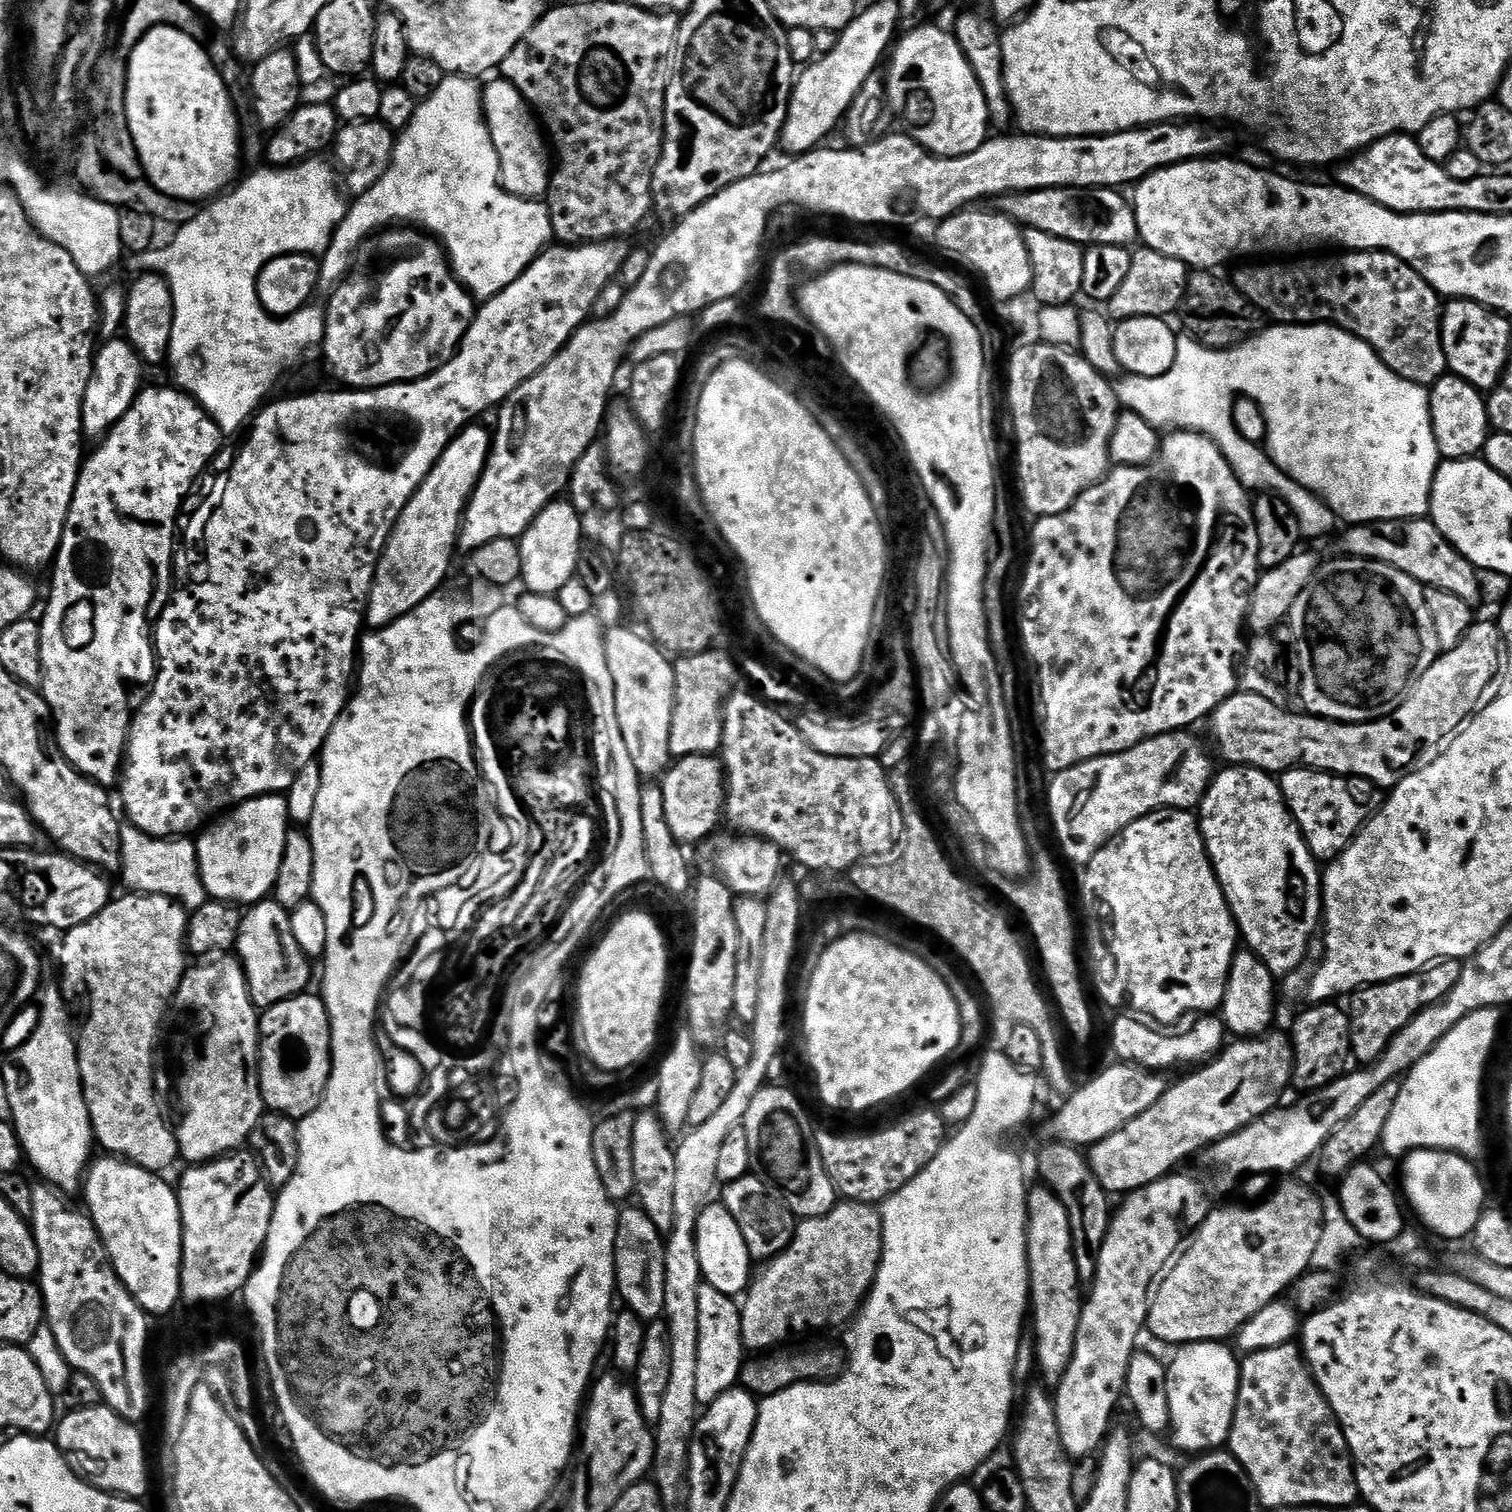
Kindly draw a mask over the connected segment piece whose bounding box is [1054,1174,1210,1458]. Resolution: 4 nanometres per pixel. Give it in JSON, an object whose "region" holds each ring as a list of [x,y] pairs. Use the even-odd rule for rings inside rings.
{"region":[[[1169,1174],[1156,1180],[1150,1186],[1140,1188],[1137,1192],[1127,1193],[1124,1205],[1120,1209],[1115,1209],[1114,1215],[1111,1217],[1108,1233],[1102,1242],[1102,1250],[1098,1254],[1098,1262],[1096,1263],[1096,1276],[1090,1282],[1089,1290],[1086,1292],[1086,1299],[1083,1301],[1084,1309],[1080,1315],[1078,1322],[1078,1338],[1074,1346],[1074,1358],[1070,1358],[1070,1370],[1066,1370],[1066,1374],[1062,1378],[1062,1382],[1054,1390],[1054,1399],[1056,1401],[1056,1413],[1058,1414],[1058,1434],[1062,1434],[1062,1446],[1066,1446],[1066,1454],[1073,1458],[1081,1456],[1096,1456],[1101,1451],[1102,1445],[1109,1439],[1108,1427],[1112,1424],[1112,1415],[1116,1412],[1116,1407],[1119,1406],[1120,1400],[1122,1404],[1122,1397],[1126,1392],[1126,1385],[1128,1382],[1128,1371],[1130,1370],[1130,1362],[1133,1356],[1138,1351],[1136,1343],[1140,1340],[1140,1331],[1143,1333],[1146,1328],[1148,1318],[1149,1301],[1153,1297],[1154,1285],[1161,1279],[1162,1273],[1173,1263],[1174,1257],[1181,1251],[1182,1240],[1180,1242],[1180,1231],[1185,1228],[1186,1233],[1192,1234],[1207,1218],[1210,1211],[1208,1205],[1208,1192],[1204,1189],[1204,1184],[1196,1176],[1180,1176],[1181,1174]]]}

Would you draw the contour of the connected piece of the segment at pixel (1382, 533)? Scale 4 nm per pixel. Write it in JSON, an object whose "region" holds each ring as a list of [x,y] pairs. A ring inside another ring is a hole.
{"region":[[[1431,519],[1383,520],[1373,524],[1353,524],[1343,530],[1340,548],[1345,557],[1389,564],[1402,570],[1402,574],[1410,574],[1410,578],[1420,584],[1446,590],[1467,604],[1479,605],[1481,573],[1437,530]]]}

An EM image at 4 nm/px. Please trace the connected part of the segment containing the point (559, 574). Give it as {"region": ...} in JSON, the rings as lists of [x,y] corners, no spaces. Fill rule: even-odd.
{"region":[[[557,498],[548,504],[534,518],[518,543],[522,550],[522,584],[530,592],[555,596],[574,579],[576,564],[580,561],[582,551],[581,513],[564,498]]]}

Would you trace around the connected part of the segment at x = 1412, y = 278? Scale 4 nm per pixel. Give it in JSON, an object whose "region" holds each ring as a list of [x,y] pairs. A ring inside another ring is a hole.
{"region":[[[1341,251],[1336,256],[1320,256],[1317,260],[1300,260],[1304,258],[1288,258],[1285,264],[1276,264],[1280,262],[1248,262],[1245,268],[1240,268],[1234,277],[1234,283],[1237,290],[1244,295],[1245,298],[1255,306],[1265,317],[1269,316],[1269,321],[1277,324],[1334,324],[1336,327],[1346,330],[1352,336],[1357,336],[1362,342],[1366,342],[1378,354],[1378,358],[1382,358],[1382,362],[1386,362],[1386,366],[1390,366],[1390,370],[1394,370],[1394,374],[1398,374],[1398,378],[1406,378],[1406,382],[1414,382],[1415,384],[1423,384],[1431,386],[1437,384],[1441,378],[1448,372],[1448,363],[1446,362],[1446,350],[1442,346],[1442,330],[1440,329],[1440,314],[1442,311],[1442,297],[1440,293],[1433,290],[1426,282],[1426,278],[1422,278],[1422,274],[1418,274],[1413,270],[1411,264],[1402,262],[1402,258],[1398,258],[1389,252],[1349,252]]]}

